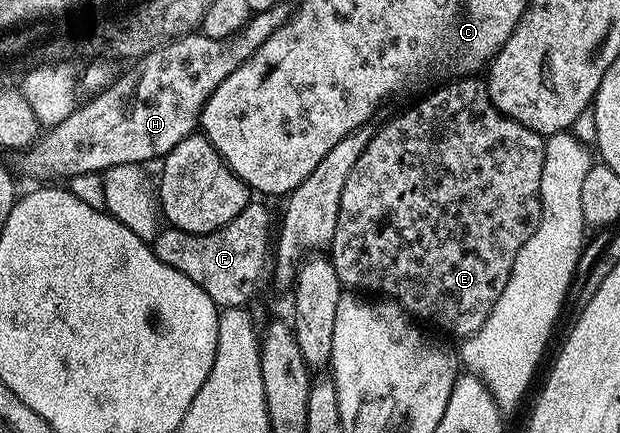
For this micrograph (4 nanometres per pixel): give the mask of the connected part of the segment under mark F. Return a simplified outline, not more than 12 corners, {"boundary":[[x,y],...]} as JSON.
{"boundary":[[250,202],[205,236],[161,227],[154,251],[221,309],[253,299],[270,256]]}

